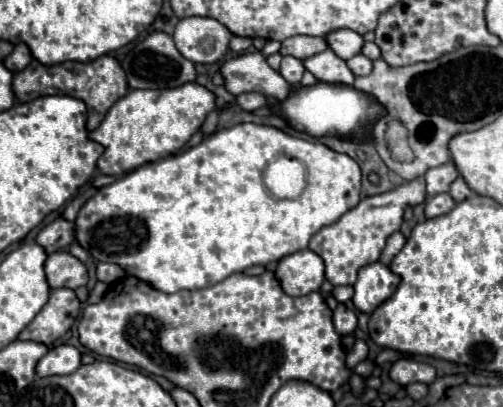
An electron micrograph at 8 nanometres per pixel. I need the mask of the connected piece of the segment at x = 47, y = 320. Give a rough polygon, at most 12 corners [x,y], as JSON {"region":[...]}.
{"region":[[69,288],[49,302],[19,338],[51,346],[73,326],[81,302]]}

